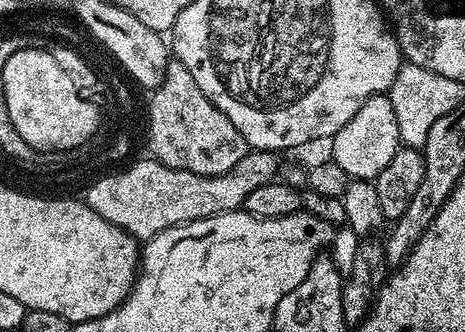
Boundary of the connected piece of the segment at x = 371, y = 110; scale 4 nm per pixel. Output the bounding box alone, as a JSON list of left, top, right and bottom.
[330,95,402,181]

